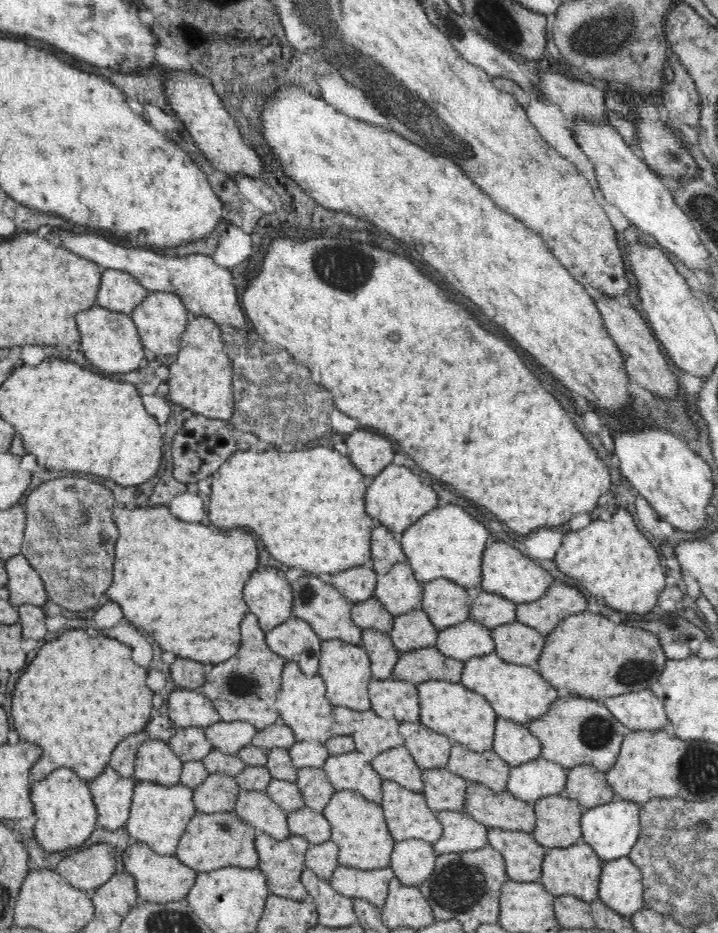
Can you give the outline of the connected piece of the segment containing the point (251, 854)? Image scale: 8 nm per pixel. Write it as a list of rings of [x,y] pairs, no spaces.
[[[197,810],[180,837],[175,856],[182,864],[198,873],[226,868],[226,866],[242,869],[256,868],[258,867],[258,851],[254,849],[254,838],[257,834],[258,830],[244,823],[234,811],[205,813]]]

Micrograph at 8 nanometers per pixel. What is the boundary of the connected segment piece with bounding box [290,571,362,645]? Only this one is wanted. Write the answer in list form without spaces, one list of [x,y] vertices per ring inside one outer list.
[[[306,571],[305,575],[290,582],[290,588],[294,594],[291,610],[293,616],[308,622],[322,641],[336,639],[352,645],[361,645],[362,629],[352,621],[350,615],[353,604],[334,585],[325,583],[318,575]]]

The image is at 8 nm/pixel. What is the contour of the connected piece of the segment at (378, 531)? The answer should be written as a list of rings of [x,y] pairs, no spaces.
[[[376,524],[371,535],[370,553],[373,569],[378,575],[386,574],[394,564],[407,562],[398,536],[379,524]]]

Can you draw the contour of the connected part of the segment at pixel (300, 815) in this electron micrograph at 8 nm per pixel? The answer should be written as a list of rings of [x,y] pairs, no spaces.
[[[308,807],[288,812],[288,829],[291,834],[303,836],[310,845],[330,841],[330,823],[322,813]]]

